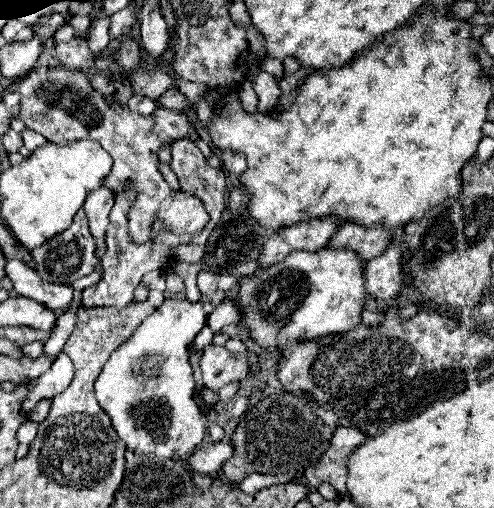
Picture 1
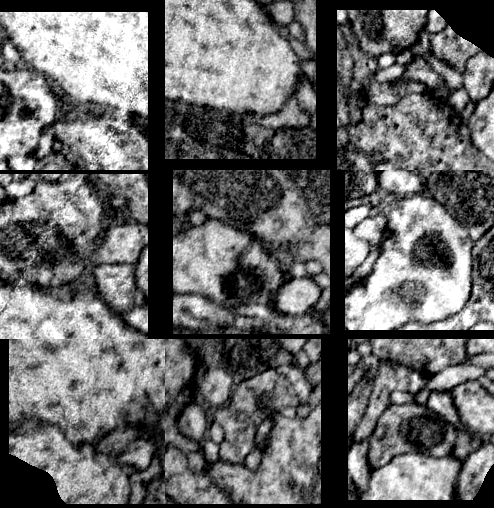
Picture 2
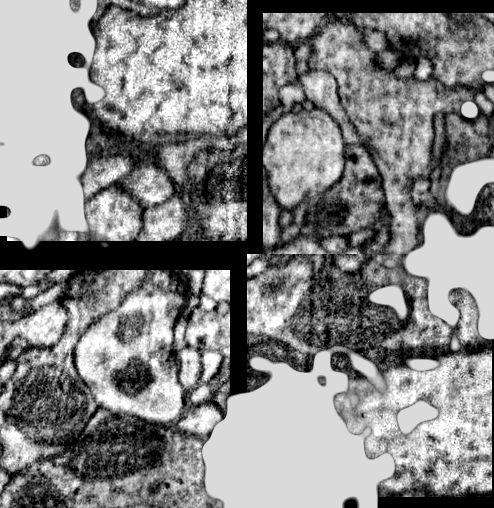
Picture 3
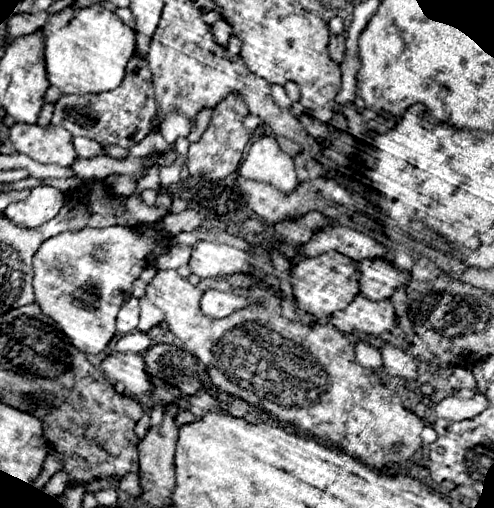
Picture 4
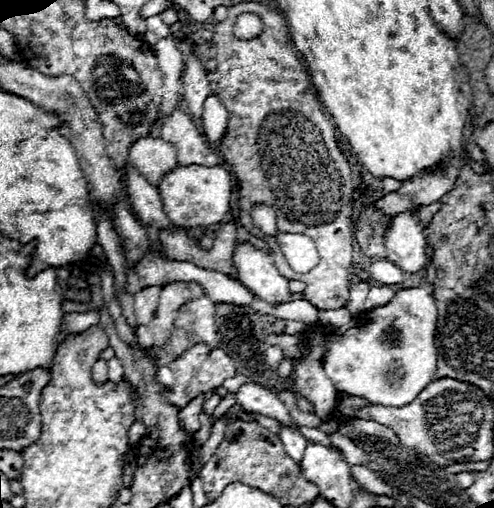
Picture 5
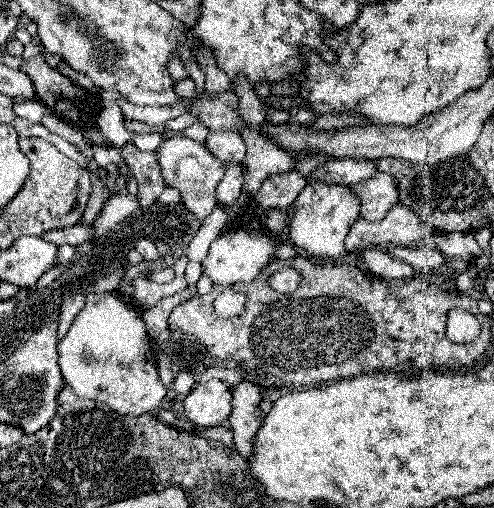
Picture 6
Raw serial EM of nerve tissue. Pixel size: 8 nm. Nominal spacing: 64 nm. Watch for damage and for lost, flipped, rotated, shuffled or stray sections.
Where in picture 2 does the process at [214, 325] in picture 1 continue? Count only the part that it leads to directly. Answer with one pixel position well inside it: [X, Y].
[294, 296]

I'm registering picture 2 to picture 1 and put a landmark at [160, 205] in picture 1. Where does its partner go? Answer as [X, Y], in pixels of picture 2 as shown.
[282, 424]

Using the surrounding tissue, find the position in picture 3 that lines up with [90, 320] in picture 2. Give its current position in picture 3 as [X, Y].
[146, 143]

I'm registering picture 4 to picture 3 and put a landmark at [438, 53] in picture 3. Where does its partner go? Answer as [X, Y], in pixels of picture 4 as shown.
[263, 30]

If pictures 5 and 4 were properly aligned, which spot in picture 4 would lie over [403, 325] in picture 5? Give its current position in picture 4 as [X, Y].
[87, 313]

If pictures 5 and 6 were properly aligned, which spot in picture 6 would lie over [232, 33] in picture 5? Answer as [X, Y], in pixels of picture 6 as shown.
[461, 311]

